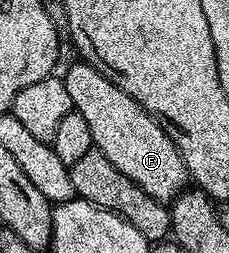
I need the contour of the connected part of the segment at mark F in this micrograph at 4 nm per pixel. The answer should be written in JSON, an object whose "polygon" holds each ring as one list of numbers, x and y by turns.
{"polygon":[[87,62,72,64,68,68,68,73,63,73,62,79,66,86,66,94,70,94,70,102,74,111,82,114,86,122,90,125,90,134,95,151,106,154,110,162,130,182,134,182,150,198,161,202,171,202,185,191,190,177,188,167,184,164,184,159,179,150,174,146,174,142,162,130,162,126,126,90,114,86,110,78,103,76,94,66]]}

